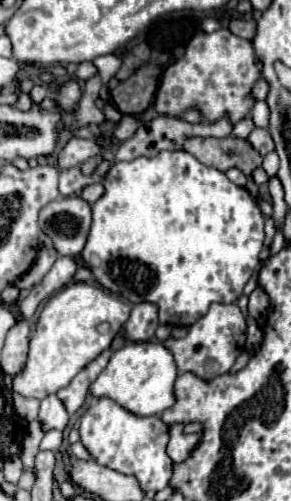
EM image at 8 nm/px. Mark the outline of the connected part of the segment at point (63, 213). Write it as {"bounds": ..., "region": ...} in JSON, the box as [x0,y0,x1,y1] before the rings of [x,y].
{"bounds":[39,198,91,256],"region":[[[57,198],[39,214],[39,228],[53,238],[61,256],[77,256],[91,224],[91,206],[77,198]]]}

